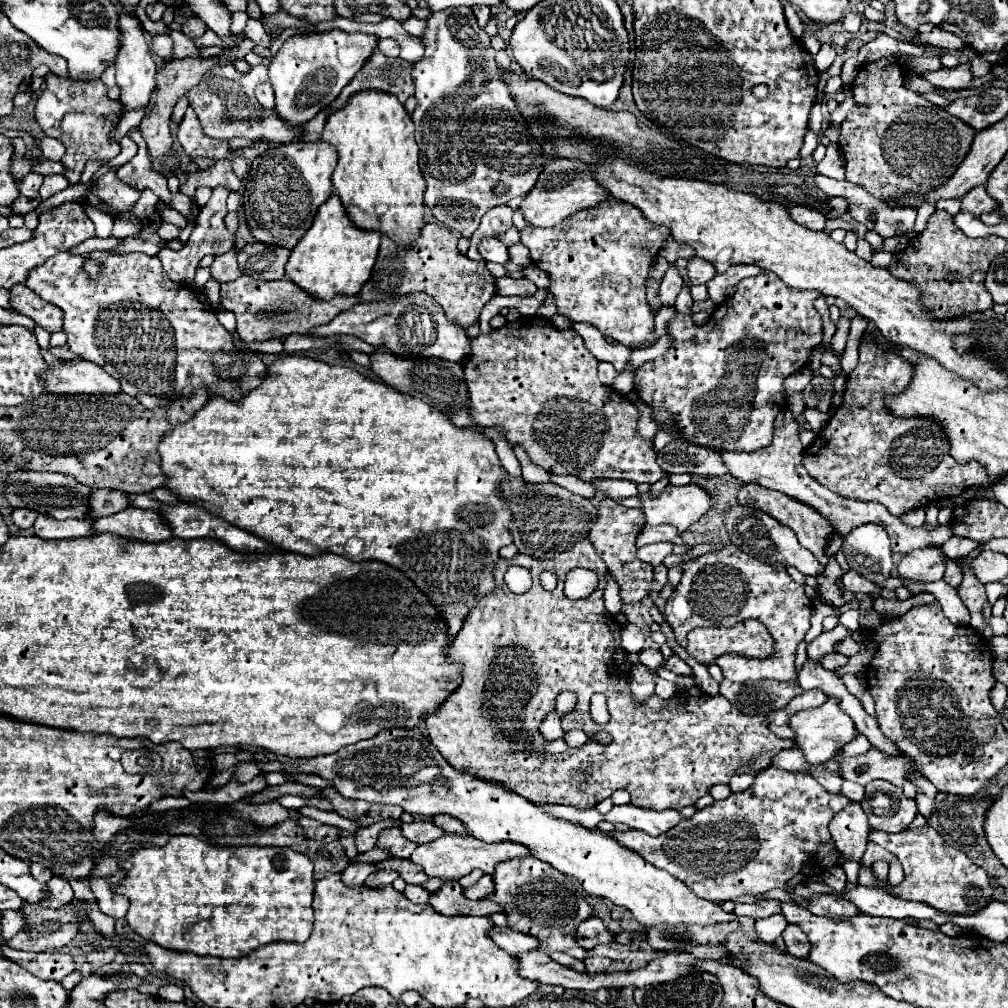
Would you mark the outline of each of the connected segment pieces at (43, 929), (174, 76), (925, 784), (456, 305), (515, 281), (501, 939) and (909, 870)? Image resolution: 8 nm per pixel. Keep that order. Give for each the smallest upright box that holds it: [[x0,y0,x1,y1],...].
[[7,902,87,952],[139,38,255,160],[915,774,937,820],[359,224,495,330],[497,278,537,296],[491,926,539,954],[869,826,993,914]]

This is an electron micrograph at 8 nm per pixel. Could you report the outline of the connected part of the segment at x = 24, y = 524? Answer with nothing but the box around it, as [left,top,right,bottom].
[11,508,37,528]

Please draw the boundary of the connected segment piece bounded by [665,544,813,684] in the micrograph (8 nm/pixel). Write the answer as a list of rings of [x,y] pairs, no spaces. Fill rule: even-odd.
[[[733,544],[723,550],[703,554],[689,560],[683,566],[683,578],[665,604],[665,620],[673,628],[677,642],[686,648],[685,636],[699,626],[733,626],[747,618],[757,618],[769,634],[775,638],[775,656],[769,660],[757,660],[726,654],[717,659],[716,664],[723,670],[725,678],[731,682],[755,682],[755,680],[797,680],[795,674],[795,654],[799,642],[809,630],[809,618],[813,610],[813,600],[803,584],[791,580],[787,570],[777,564],[769,566],[745,552],[739,552]]]

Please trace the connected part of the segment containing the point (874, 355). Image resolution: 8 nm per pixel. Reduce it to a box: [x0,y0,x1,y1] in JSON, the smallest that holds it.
[803,320,991,518]

